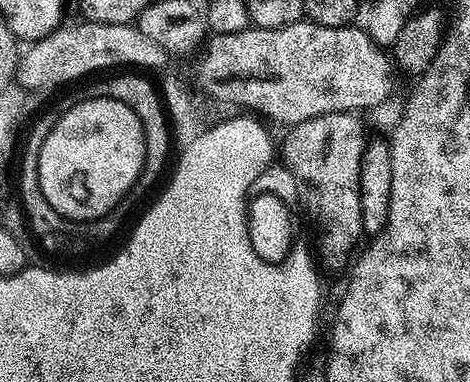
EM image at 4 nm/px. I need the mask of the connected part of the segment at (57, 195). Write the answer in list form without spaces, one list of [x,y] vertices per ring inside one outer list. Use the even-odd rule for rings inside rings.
[[[99,96],[96,100],[83,100],[56,119],[53,130],[49,130],[41,146],[41,154],[37,157],[41,194],[45,194],[45,202],[49,202],[63,219],[94,222],[114,213],[119,199],[131,187],[136,187],[144,162],[145,134],[134,110],[118,98],[110,100],[107,96]]]

